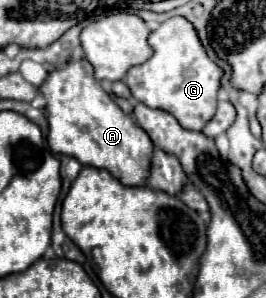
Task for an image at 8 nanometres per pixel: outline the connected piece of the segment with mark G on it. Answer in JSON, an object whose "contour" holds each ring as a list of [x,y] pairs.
{"contour":[[[170,17],[148,37],[154,55],[126,73],[126,83],[140,103],[172,113],[184,129],[202,131],[216,115],[218,89],[224,71],[206,55],[196,29],[184,17]]]}

